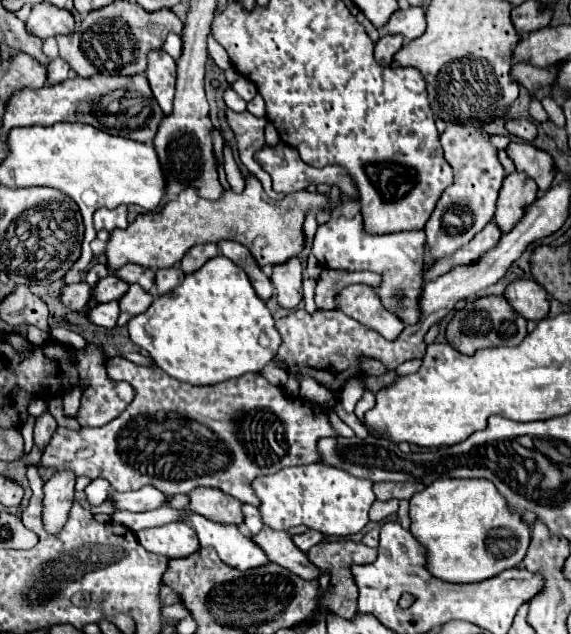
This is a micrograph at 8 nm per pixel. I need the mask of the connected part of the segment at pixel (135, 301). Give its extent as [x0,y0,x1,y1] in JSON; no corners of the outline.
[117,285,153,325]

